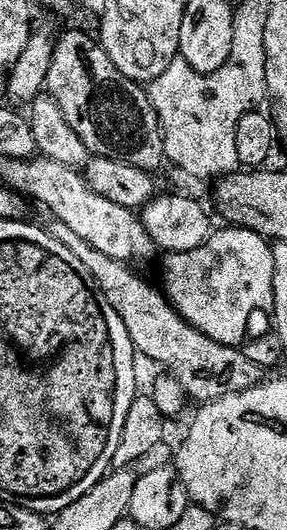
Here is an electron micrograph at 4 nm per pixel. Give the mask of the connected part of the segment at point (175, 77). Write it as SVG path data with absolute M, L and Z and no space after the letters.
M243 29L233 31L233 47L229 59L216 73L198 73L189 69L182 60L176 59L156 81L150 82L151 105L161 130L161 153L179 169L184 169L191 177L211 177L218 179L234 173L240 168L235 143L235 128L246 113L256 108L255 100L264 92L267 76L265 75L265 45L261 39L243 41Z

